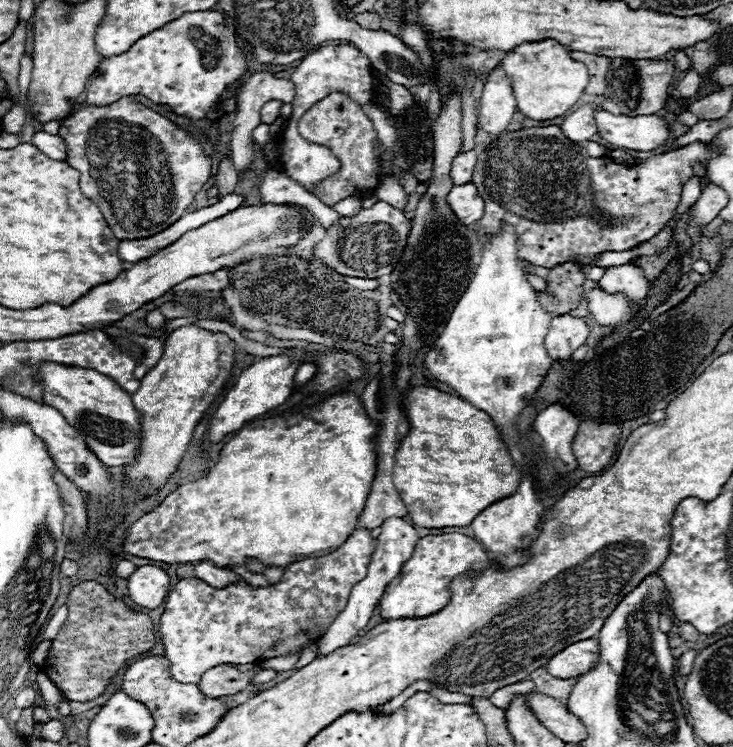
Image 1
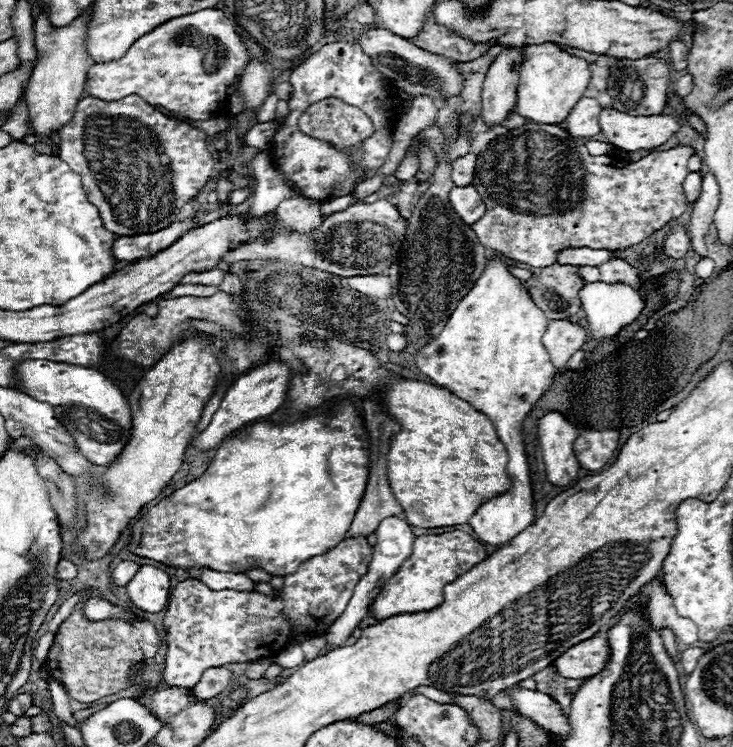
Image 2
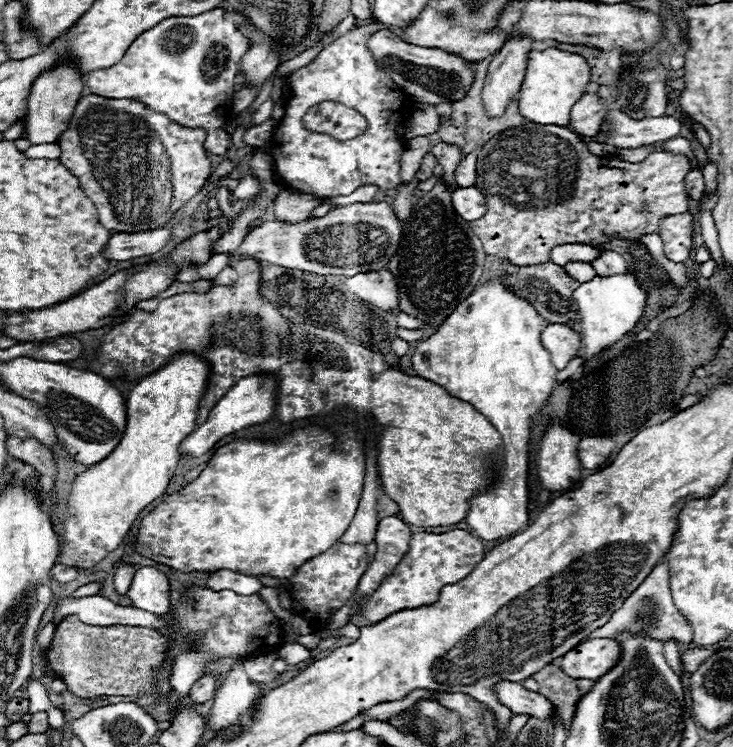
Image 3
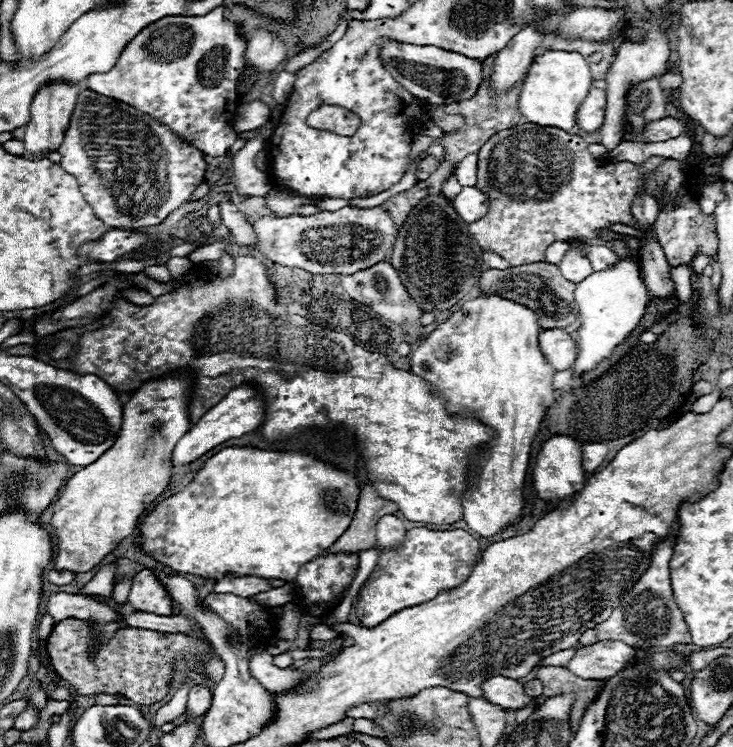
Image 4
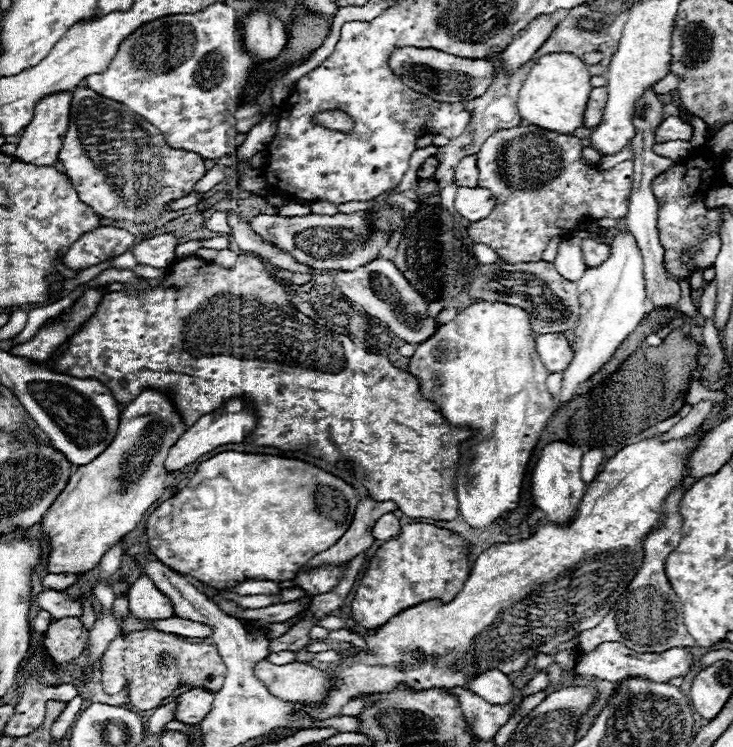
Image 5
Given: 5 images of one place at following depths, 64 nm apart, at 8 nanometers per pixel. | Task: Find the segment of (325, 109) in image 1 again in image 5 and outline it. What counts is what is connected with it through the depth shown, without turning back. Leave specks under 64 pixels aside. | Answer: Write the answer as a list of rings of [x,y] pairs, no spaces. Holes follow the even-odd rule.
[[[324,110],[314,116],[314,122],[324,128],[338,130],[338,132],[352,132],[354,130],[354,118],[350,118],[342,110]]]

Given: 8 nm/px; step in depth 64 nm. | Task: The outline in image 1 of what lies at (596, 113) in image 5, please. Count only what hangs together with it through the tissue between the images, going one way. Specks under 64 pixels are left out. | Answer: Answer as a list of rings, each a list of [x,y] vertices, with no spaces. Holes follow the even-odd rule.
[[[586,104],[582,108],[578,108],[576,112],[568,114],[562,122],[562,132],[566,134],[566,138],[570,138],[572,142],[586,142],[596,134],[596,122],[594,122],[594,110],[598,106],[594,104]]]

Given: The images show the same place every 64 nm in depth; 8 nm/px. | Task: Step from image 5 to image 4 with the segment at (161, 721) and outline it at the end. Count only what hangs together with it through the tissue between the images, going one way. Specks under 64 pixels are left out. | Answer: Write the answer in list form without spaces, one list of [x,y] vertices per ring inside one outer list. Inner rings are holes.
[[[182,684],[178,688],[178,692],[172,696],[172,700],[168,704],[164,704],[158,712],[156,712],[156,718],[154,718],[154,726],[162,726],[174,718],[180,718],[182,712],[184,712],[184,706],[186,706],[186,700],[188,700],[188,684]]]

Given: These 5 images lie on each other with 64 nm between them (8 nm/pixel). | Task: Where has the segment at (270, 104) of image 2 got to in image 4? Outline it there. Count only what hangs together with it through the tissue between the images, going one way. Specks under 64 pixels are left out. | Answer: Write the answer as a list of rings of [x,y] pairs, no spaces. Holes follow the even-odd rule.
[[[250,102],[238,106],[232,124],[236,132],[246,132],[246,130],[260,128],[268,120],[270,120],[270,106],[264,102]]]

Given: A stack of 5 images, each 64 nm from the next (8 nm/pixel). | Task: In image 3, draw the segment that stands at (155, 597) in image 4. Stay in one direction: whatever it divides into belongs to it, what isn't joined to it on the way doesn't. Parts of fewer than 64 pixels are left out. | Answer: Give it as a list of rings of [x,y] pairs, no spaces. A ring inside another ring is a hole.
[[[144,566],[136,570],[128,598],[134,608],[148,610],[152,614],[168,614],[170,612],[170,582],[164,572]]]

